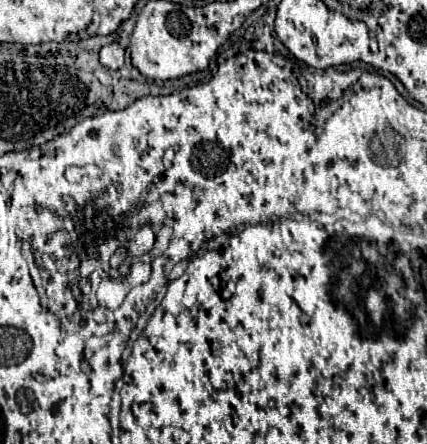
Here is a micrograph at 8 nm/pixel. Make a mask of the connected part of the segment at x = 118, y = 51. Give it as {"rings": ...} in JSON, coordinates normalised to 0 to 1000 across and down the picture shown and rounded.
{"rings":[[[255,97],[237,110],[237,146],[269,160],[288,151],[288,106],[279,97]]]}

